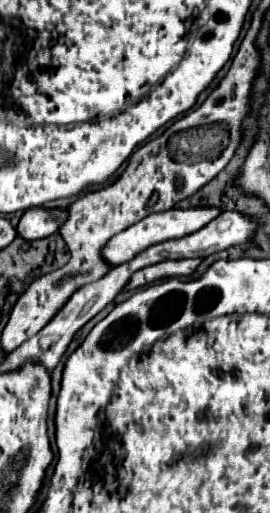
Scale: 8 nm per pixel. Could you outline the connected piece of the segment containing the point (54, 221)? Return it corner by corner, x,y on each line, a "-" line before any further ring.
34,206
22,214
16,230
24,240
26,238
38,240
38,238
46,238
50,234
56,234
62,228
62,222
66,222
66,218
68,218
68,210
64,210
64,208

